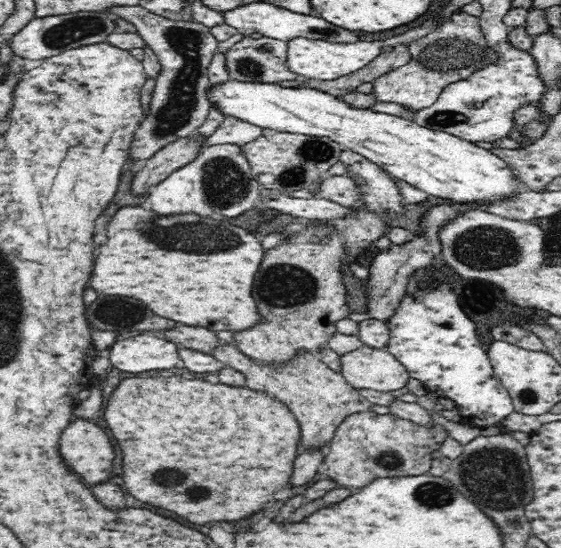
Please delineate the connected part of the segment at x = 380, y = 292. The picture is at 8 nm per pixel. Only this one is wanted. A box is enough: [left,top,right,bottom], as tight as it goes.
[349,202,480,324]

